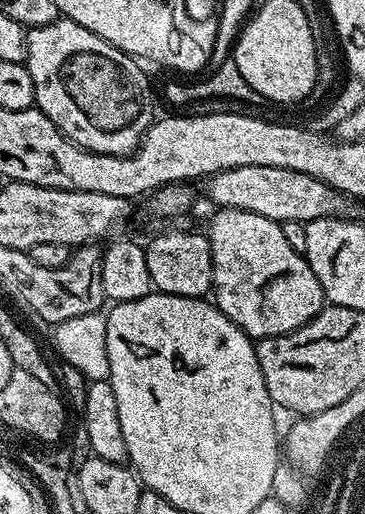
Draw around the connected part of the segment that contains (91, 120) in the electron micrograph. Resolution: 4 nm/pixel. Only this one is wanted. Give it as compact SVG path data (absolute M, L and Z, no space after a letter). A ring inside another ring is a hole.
M60 16L55 22L31 27L27 31L25 40L25 52L27 54L26 65L30 72L30 80L34 80L34 96L36 97L35 109L41 110L69 140L80 146L83 150L89 150L95 154L131 154L144 139L144 133L152 127L154 113L152 114L152 86L148 83L149 75L138 66L136 59L131 54L123 54L118 48L114 48L102 36L90 32L90 28L82 28L82 24L71 22L70 19Z

